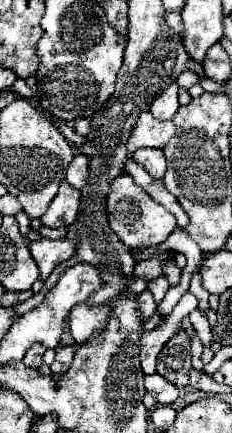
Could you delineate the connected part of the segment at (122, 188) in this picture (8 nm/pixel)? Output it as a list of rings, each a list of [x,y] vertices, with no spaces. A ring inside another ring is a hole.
[[[123,173],[117,179],[113,179],[111,183],[111,191],[107,195],[107,217],[109,217],[109,225],[111,229],[119,235],[119,239],[133,249],[135,245],[147,245],[147,247],[155,247],[159,243],[163,243],[175,229],[177,229],[177,221],[175,217],[157,201],[151,199],[151,195],[147,191],[143,191],[133,179],[131,175]]]

